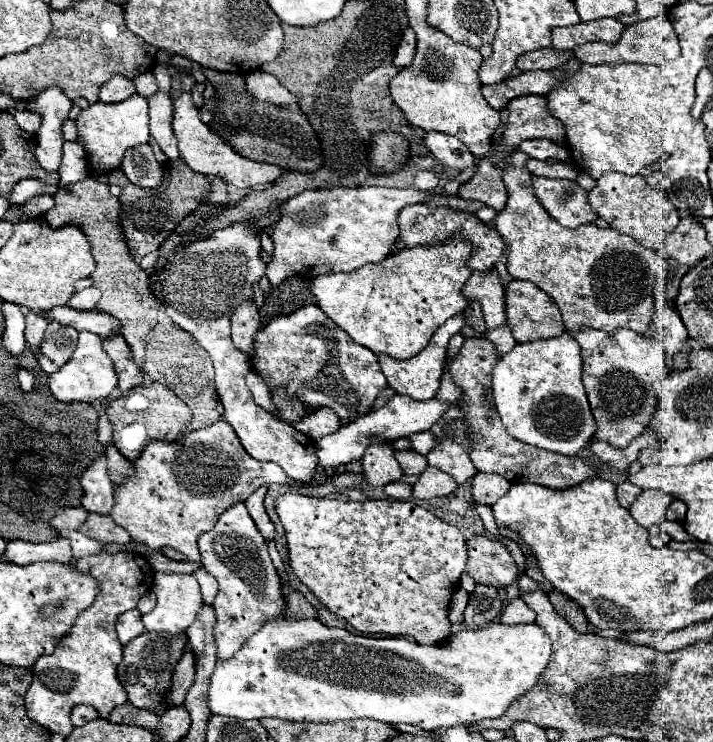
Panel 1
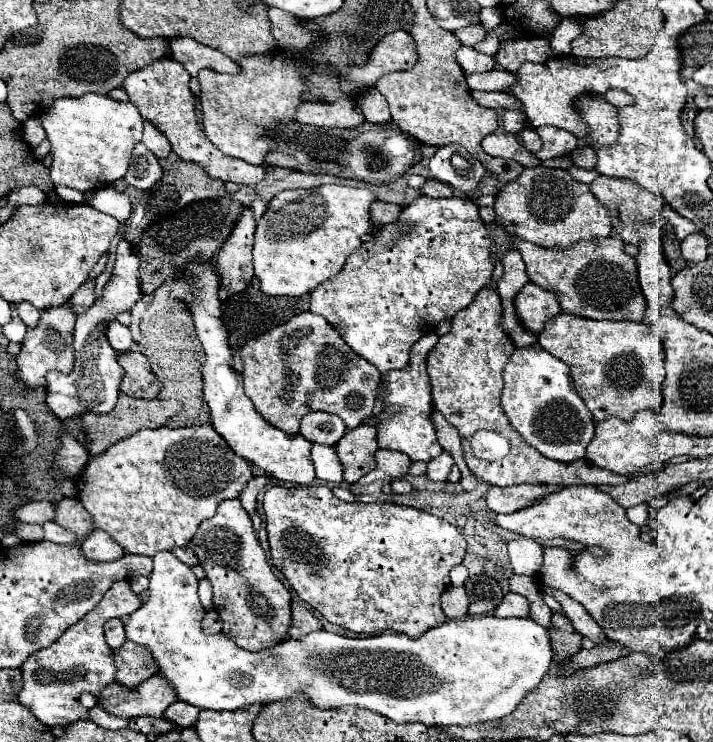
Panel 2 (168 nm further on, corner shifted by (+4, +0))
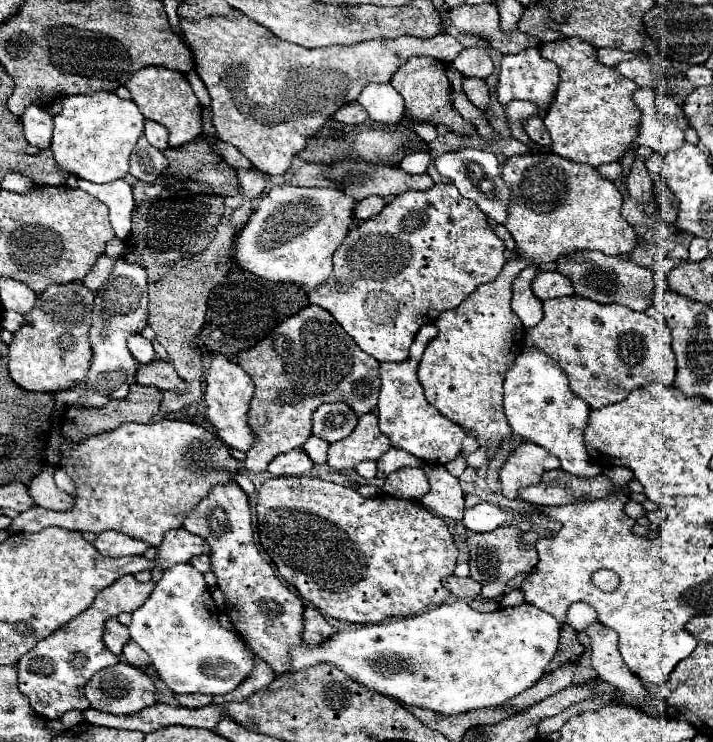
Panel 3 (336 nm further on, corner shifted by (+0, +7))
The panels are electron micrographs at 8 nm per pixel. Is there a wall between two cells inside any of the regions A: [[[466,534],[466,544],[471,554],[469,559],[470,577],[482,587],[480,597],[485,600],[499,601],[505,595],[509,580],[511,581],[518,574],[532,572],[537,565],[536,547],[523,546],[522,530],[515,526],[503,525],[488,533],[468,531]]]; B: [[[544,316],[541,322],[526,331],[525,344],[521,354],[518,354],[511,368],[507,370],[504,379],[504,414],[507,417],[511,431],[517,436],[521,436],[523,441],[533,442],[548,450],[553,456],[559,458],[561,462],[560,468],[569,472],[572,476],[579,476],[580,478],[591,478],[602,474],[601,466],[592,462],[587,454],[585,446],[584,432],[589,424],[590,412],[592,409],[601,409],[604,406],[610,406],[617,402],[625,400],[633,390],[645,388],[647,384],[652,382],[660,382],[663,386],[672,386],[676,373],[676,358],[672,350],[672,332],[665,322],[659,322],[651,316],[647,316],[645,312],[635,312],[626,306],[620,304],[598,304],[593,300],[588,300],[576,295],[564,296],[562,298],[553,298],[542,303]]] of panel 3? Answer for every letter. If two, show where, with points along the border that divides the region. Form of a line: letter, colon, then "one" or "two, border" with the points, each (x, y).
A: one
B: two, border (526, 347), (537, 347), (547, 353), (568, 378), (570, 389), (592, 408)

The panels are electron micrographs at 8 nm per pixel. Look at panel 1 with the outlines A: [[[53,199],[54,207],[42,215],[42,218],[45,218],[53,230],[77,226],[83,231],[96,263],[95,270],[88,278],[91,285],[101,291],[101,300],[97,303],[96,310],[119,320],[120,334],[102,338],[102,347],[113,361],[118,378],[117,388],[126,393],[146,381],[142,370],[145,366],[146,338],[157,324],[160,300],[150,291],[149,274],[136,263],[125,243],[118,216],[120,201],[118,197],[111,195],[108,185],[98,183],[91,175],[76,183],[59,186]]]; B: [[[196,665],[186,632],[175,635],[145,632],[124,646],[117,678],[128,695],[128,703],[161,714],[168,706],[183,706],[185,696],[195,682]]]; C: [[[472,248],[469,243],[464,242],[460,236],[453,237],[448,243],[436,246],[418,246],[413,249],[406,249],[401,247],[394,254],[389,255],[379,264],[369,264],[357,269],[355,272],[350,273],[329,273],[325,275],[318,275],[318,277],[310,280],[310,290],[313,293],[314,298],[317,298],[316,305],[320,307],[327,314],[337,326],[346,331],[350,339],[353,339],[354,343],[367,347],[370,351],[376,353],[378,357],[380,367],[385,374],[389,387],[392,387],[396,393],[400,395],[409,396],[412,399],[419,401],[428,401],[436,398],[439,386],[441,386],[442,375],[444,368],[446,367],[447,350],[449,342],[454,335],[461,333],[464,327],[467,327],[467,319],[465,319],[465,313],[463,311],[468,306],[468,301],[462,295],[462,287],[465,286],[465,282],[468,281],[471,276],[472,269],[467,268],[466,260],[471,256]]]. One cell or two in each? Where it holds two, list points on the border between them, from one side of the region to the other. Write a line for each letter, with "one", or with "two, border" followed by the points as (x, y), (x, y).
A: two, border (120, 334), (128, 346), (132, 360), (141, 368)
B: two, border (187, 646), (172, 671), (171, 687), (165, 697), (165, 702), (168, 705)
C: two, border (462, 312), (441, 324), (427, 344), (413, 356), (400, 359), (386, 353), (376, 354)

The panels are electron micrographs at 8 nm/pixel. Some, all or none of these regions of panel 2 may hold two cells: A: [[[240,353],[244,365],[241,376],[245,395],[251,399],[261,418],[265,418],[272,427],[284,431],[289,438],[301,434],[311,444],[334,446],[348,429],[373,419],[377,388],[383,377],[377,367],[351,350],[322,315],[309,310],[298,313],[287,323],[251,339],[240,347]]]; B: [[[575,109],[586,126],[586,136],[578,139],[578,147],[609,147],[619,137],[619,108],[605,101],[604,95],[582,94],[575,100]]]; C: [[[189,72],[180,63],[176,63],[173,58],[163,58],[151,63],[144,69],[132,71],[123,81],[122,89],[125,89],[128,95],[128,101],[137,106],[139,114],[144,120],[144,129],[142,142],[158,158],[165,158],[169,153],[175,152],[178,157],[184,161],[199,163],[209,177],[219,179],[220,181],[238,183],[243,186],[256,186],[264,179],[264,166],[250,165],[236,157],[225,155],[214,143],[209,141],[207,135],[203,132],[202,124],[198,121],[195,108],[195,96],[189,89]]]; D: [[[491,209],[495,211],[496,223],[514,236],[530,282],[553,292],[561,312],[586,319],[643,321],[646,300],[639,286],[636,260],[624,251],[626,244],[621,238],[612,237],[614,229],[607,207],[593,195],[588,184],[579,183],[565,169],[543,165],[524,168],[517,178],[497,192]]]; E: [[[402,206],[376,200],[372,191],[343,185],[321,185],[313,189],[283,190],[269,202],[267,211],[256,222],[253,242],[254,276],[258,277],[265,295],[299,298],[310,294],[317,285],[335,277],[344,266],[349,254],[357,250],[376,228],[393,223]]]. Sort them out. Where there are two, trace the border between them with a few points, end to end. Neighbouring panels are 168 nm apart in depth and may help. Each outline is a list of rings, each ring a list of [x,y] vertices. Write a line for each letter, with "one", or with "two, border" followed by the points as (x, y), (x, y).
A: two, border (348, 428), (336, 414), (321, 410), (310, 410), (299, 421), (300, 433)
B: one
C: two, border (144, 122), (151, 123), (167, 139), (172, 151)
D: two, border (514, 236), (547, 248), (564, 249), (581, 240), (611, 237)
E: two, border (376, 200), (368, 207), (369, 220), (375, 228)

